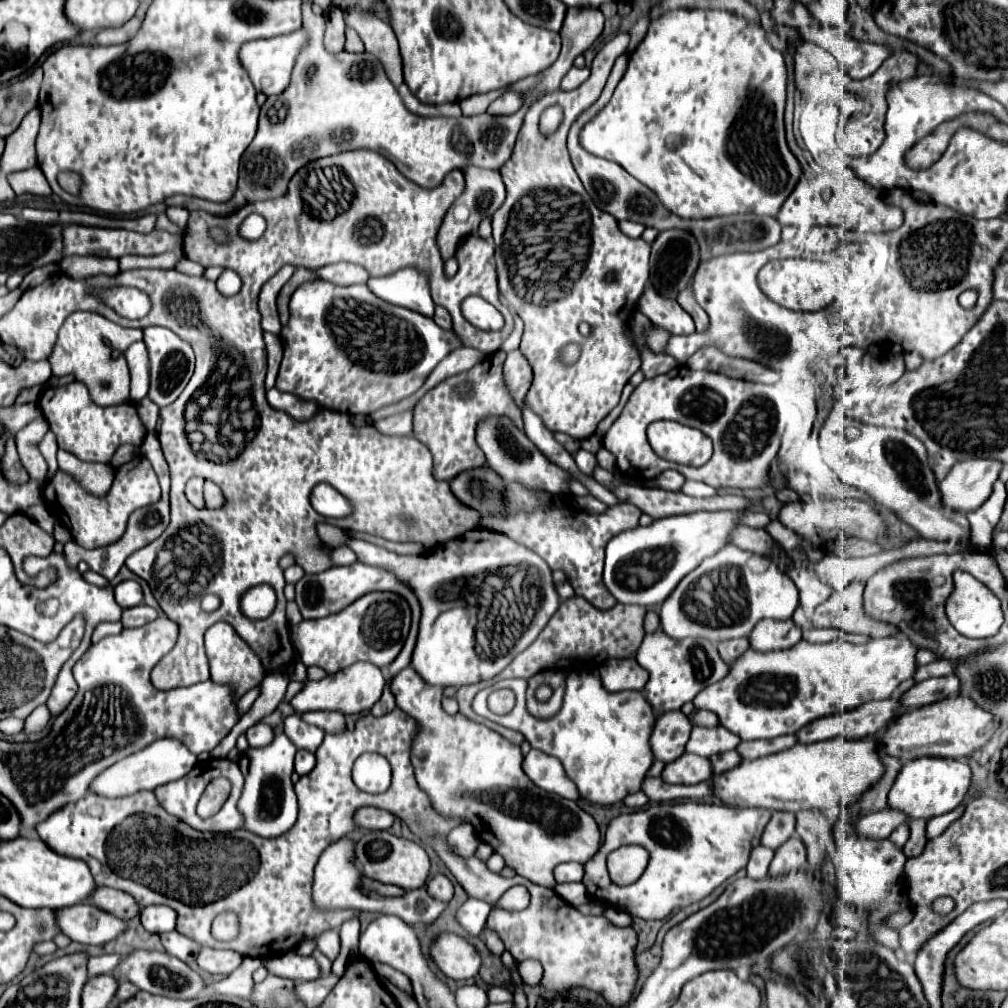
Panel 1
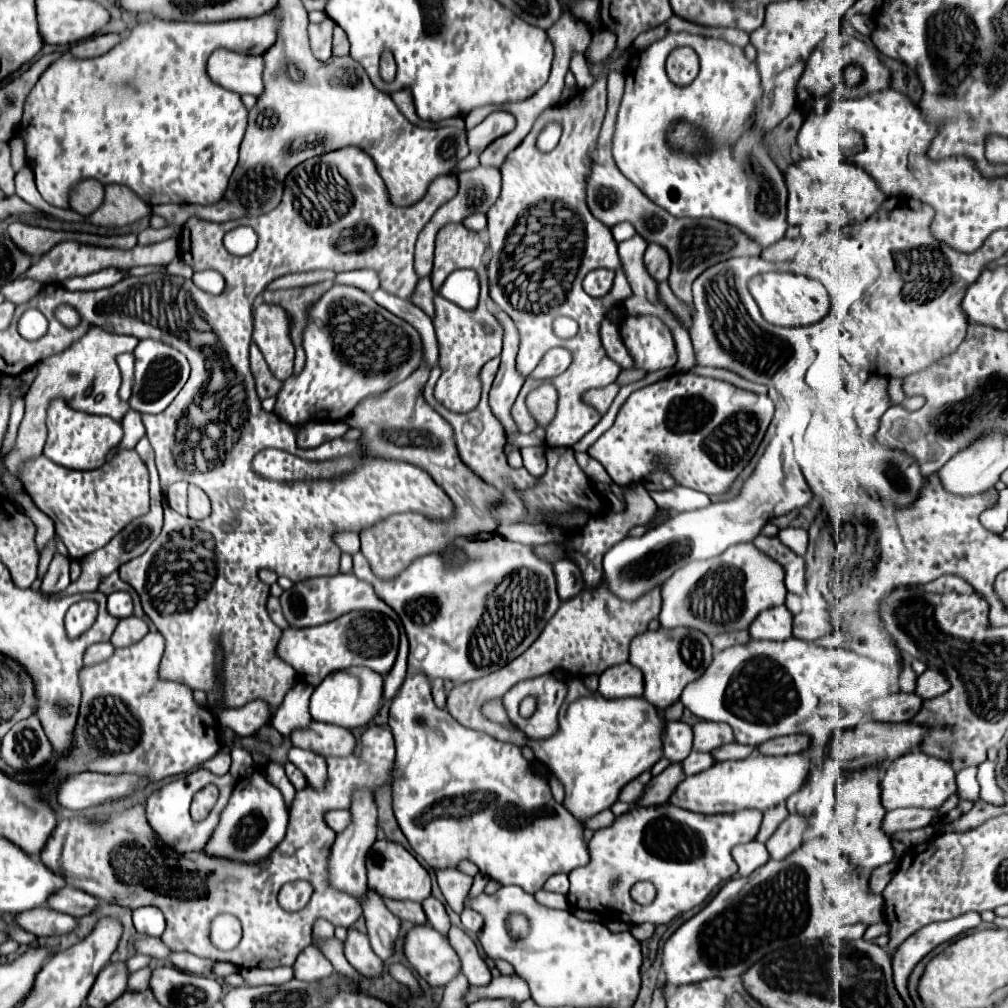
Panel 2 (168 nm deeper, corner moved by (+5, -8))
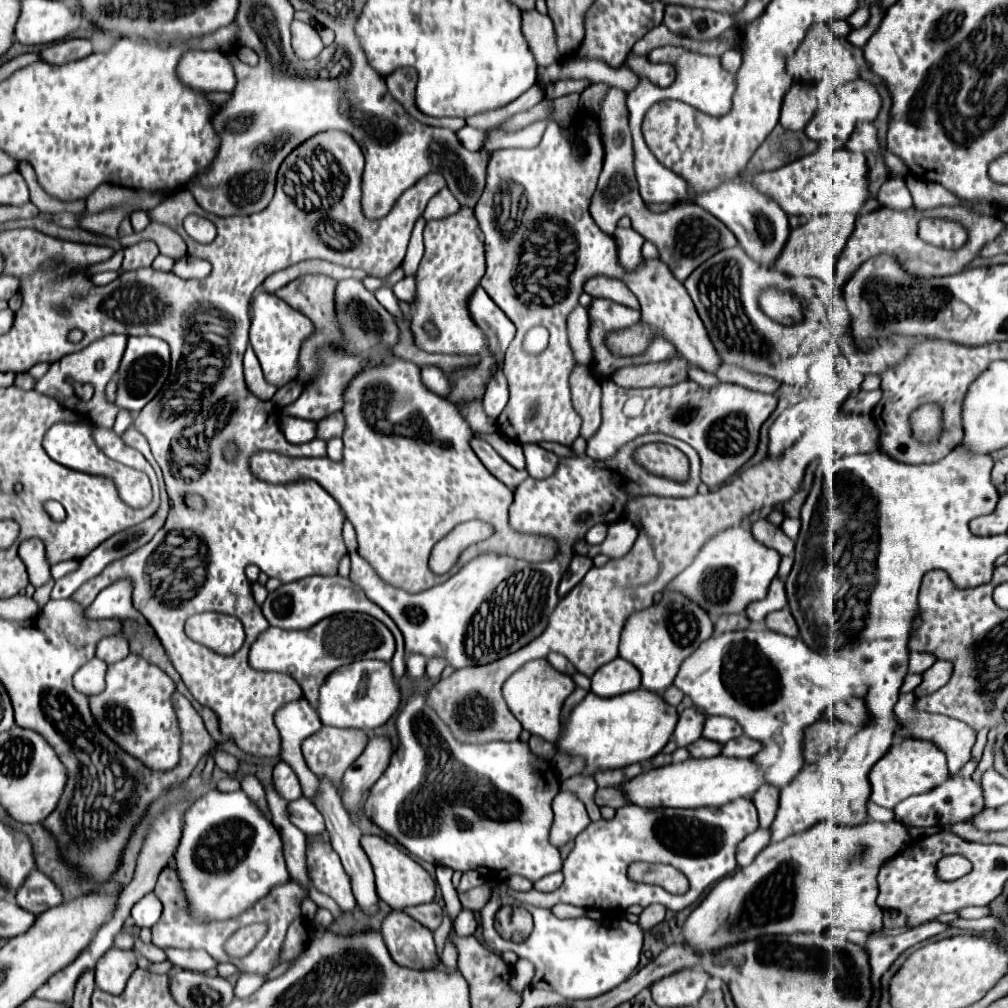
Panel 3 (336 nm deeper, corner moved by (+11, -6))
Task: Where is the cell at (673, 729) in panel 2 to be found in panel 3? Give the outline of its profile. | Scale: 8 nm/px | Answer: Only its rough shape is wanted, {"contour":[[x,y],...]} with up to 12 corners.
{"contour":[[696,708],[680,714],[674,740],[686,748],[702,734],[704,714]]}

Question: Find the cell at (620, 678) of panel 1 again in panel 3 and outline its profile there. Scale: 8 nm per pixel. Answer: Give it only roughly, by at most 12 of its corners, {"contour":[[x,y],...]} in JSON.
{"contour":[[614,658],[592,676],[602,698],[640,688],[640,674]]}

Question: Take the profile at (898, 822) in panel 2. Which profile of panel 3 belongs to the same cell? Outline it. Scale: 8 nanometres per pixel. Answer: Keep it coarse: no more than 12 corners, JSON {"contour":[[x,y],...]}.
{"contour":[[972,778],[900,802],[896,820],[932,828],[964,822],[984,808]]}

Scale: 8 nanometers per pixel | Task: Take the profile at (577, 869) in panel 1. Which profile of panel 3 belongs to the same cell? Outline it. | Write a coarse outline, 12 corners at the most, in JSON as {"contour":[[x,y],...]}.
{"contour":[[554,872],[534,882],[540,892],[552,892],[562,884],[562,872]]}

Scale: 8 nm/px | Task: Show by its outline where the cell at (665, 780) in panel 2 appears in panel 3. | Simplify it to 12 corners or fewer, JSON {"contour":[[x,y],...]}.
{"contour":[[598,788],[594,800],[598,806],[630,804],[620,788]]}

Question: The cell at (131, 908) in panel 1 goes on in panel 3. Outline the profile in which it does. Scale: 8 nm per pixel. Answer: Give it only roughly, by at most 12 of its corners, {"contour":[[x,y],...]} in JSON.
{"contour":[[32,872],[16,902],[32,914],[60,906],[64,896],[46,874]]}

